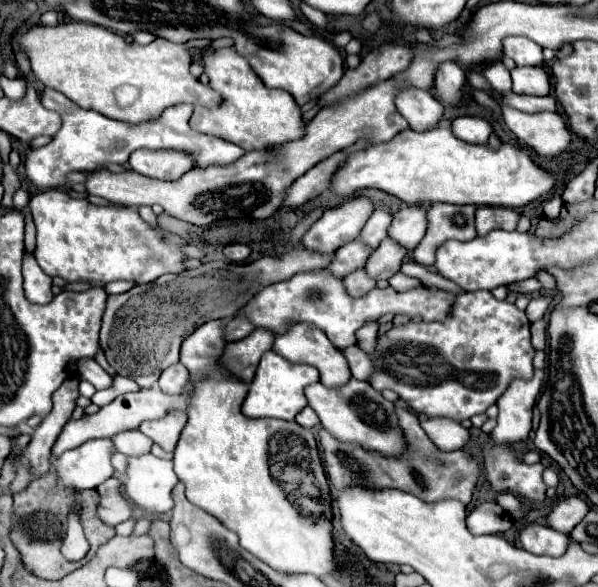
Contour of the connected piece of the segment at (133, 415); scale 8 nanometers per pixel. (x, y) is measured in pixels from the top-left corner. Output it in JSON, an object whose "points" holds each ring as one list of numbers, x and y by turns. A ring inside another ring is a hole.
{"points":[[192,381,188,383,186,393,180,395,180,397,164,395,160,389,140,389,140,391,136,391,136,393,126,393,126,395,116,397,112,403,104,405,104,407,102,407,98,413,94,413,94,415,84,415,82,419,70,419,70,421,64,425,58,441,56,441,54,447,52,447,52,463,54,463,64,451,76,449,78,445,90,441,90,439,96,439,96,437,114,437,116,433,138,429,142,421,162,417,168,409,186,409,190,389,192,389]]}

